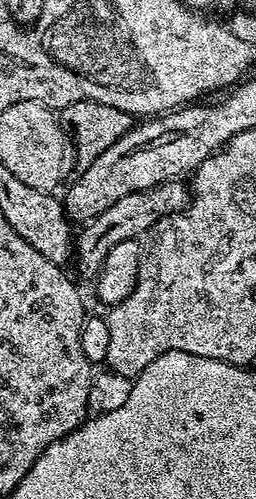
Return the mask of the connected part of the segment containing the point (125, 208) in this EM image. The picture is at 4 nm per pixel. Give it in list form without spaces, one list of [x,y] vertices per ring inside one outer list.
[[[181,179],[169,180],[167,184],[161,184],[155,188],[149,188],[146,192],[133,192],[124,194],[120,202],[112,202],[108,210],[104,210],[99,216],[85,225],[82,233],[77,233],[76,243],[73,245],[72,252],[78,256],[78,268],[84,275],[90,278],[97,277],[100,266],[104,266],[104,258],[108,258],[108,250],[119,242],[128,242],[129,240],[138,240],[145,237],[146,231],[160,218],[171,216],[177,212],[182,212],[189,206],[192,199],[192,192],[189,187],[186,188]]]

